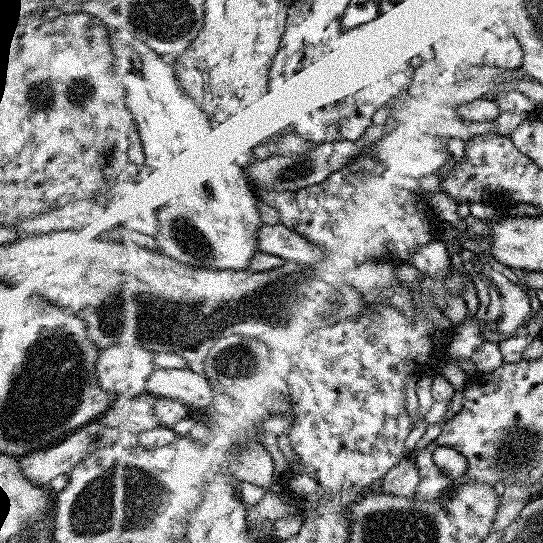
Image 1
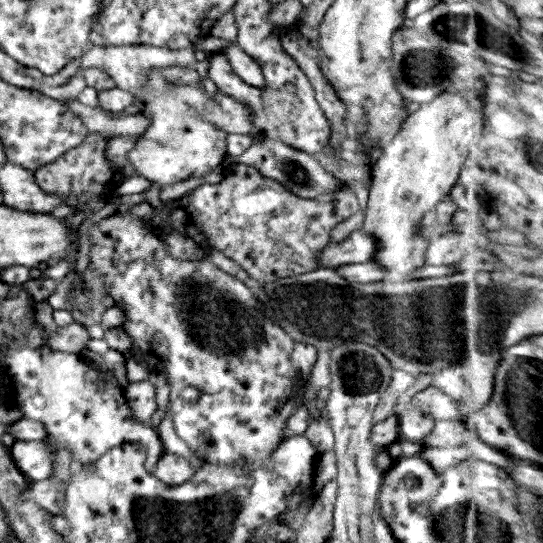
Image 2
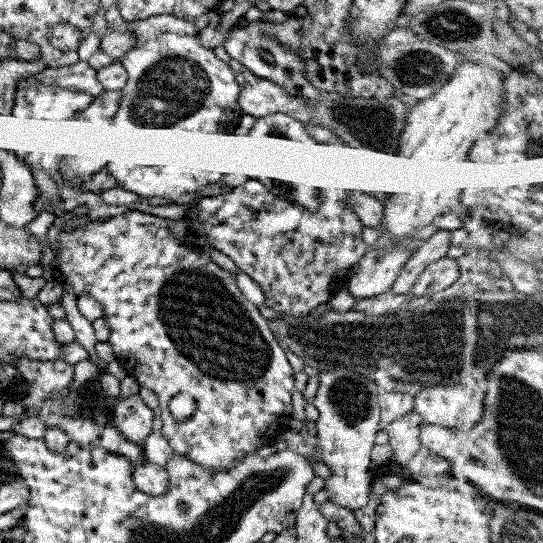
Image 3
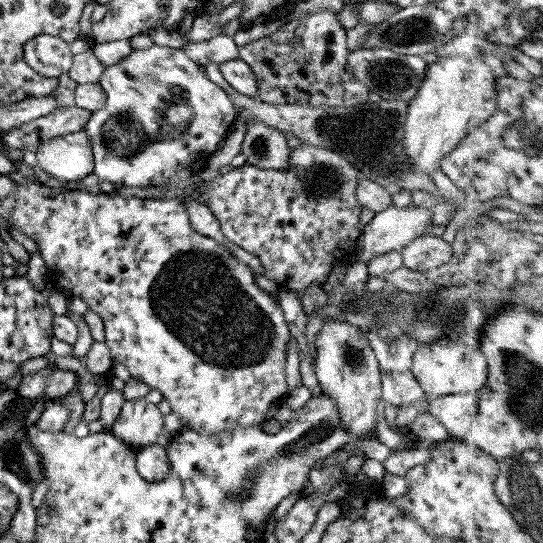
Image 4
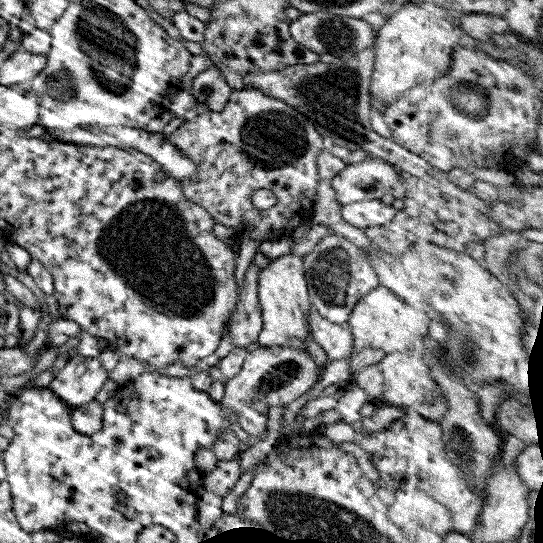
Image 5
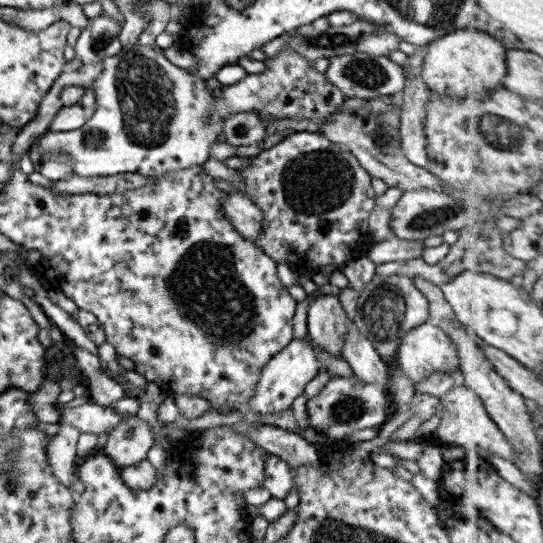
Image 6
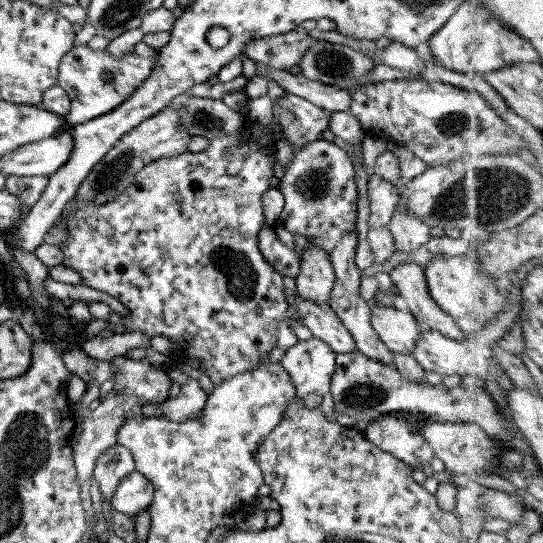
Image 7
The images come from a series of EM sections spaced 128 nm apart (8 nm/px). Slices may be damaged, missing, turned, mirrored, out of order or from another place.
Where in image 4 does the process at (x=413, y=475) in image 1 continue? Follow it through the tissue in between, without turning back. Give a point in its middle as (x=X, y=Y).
(x=152, y=463)

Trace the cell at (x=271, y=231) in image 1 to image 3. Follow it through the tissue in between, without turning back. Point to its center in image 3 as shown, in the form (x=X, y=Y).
(x=378, y=271)

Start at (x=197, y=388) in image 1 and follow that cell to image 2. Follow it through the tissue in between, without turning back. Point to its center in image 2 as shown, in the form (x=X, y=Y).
(x=437, y=402)

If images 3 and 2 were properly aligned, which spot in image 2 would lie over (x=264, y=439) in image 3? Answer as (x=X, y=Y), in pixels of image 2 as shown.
(x=272, y=417)

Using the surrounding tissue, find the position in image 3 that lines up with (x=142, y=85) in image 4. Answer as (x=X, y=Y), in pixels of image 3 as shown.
(x=155, y=62)

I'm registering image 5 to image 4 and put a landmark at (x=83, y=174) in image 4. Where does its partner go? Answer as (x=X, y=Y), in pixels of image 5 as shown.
(x=37, y=122)

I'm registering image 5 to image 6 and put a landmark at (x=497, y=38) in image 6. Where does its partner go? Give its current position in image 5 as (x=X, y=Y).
(x=456, y=3)

